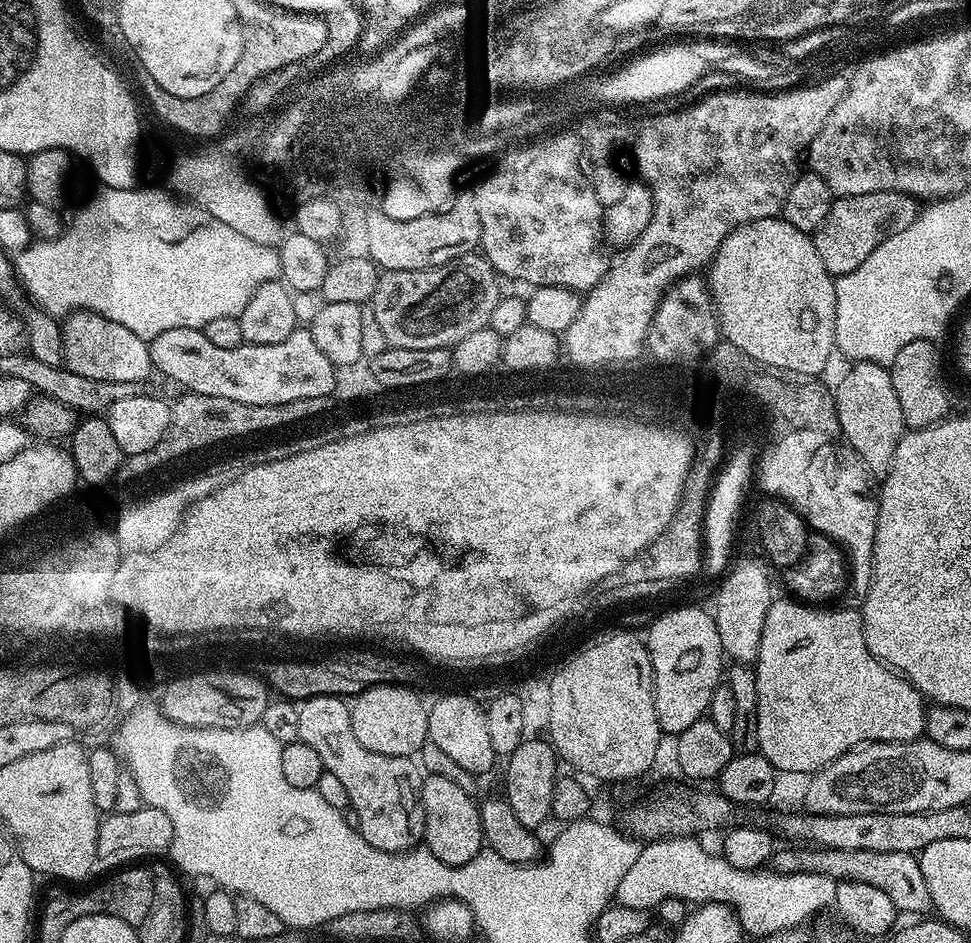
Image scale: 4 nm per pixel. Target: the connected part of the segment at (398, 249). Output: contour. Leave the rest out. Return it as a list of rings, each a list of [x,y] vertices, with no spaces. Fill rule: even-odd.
[[[472,192],[459,193],[453,204],[445,212],[434,212],[428,216],[414,218],[413,221],[399,221],[388,218],[380,210],[374,210],[364,220],[364,244],[368,259],[372,260],[377,268],[384,272],[394,270],[422,270],[430,266],[442,266],[442,262],[450,262],[459,256],[465,256],[473,251],[480,243],[480,223],[478,222],[478,206],[474,206]]]

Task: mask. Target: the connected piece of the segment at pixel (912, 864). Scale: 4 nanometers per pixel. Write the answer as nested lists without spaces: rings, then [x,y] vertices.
[[[788,846],[781,847],[773,852],[770,861],[771,867],[778,872],[821,872],[837,882],[842,880],[857,880],[866,882],[872,886],[878,886],[882,894],[887,894],[890,902],[894,902],[897,913],[920,912],[916,914],[928,914],[933,911],[930,890],[926,886],[926,878],[922,878],[919,859],[913,854],[893,854],[892,851],[878,854],[874,850],[834,850],[833,848],[822,848],[819,846]]]

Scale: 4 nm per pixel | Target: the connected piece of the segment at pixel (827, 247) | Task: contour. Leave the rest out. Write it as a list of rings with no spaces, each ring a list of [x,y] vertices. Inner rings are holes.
[[[879,192],[878,194],[854,194],[833,199],[830,214],[826,214],[826,222],[818,226],[814,234],[818,258],[822,258],[822,266],[833,278],[850,274],[850,270],[858,270],[886,238],[906,230],[910,222],[919,218],[922,211],[916,197],[901,192]]]

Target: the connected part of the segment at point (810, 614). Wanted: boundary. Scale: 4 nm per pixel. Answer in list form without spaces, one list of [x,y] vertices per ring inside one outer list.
[[[773,599],[770,610],[766,614],[766,626],[762,630],[762,646],[758,650],[758,658],[754,665],[756,681],[758,682],[758,751],[760,751],[774,765],[777,773],[804,772],[811,774],[819,772],[821,768],[834,762],[842,754],[849,752],[857,744],[868,741],[892,741],[906,743],[919,740],[925,735],[924,717],[926,715],[926,700],[909,680],[904,679],[899,672],[888,667],[883,660],[879,660],[866,646],[864,637],[864,618],[859,611],[847,606],[840,606],[837,612],[827,612],[824,606],[809,606],[795,599]]]

